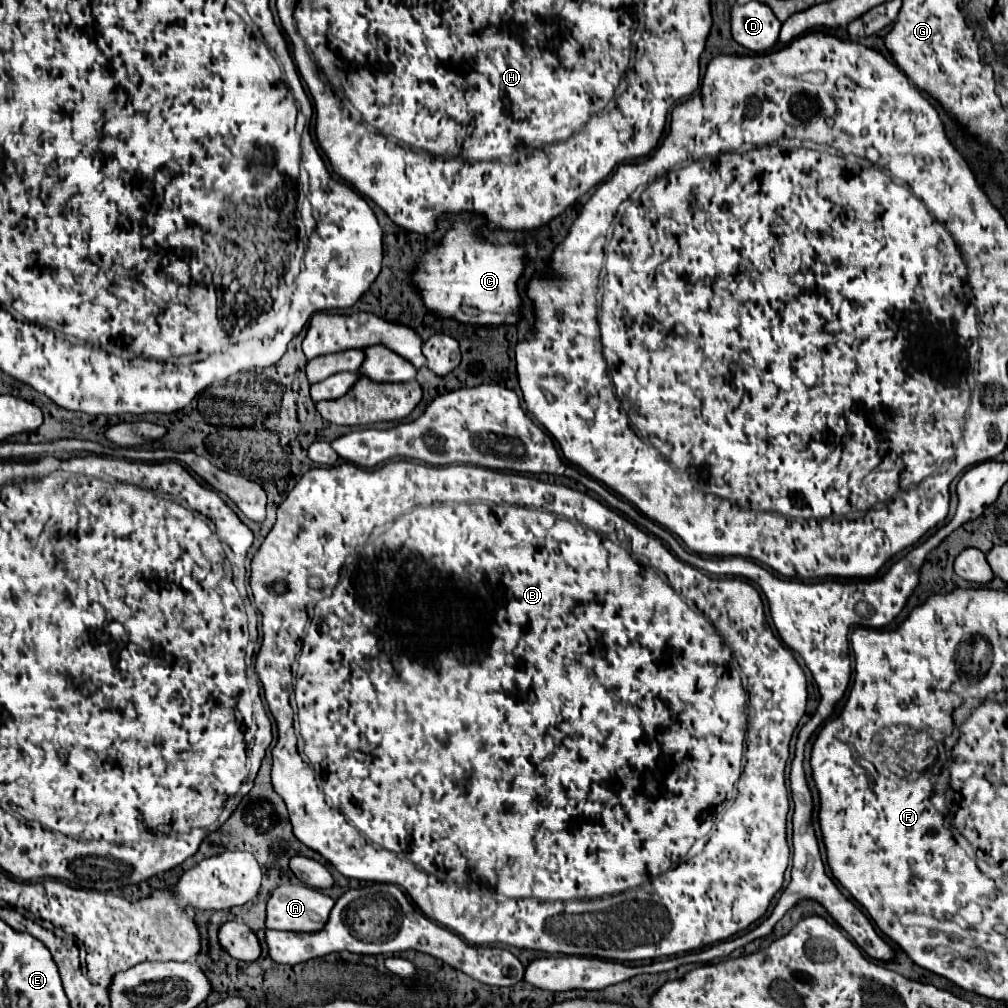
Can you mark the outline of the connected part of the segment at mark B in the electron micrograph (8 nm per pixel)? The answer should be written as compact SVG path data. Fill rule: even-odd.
M344 461L344 463L340 463L340 465L338 465L338 467L316 467L316 469L310 469L310 471L308 471L308 473L306 473L306 475L304 475L304 477L302 477L302 479L300 479L300 481L298 481L298 483L296 483L296 487L294 487L294 489L292 489L292 491L290 491L290 493L288 493L288 497L286 497L286 499L284 499L284 503L282 503L282 505L280 505L280 507L278 507L278 519L276 519L276 523L274 523L274 527L272 527L272 531L270 531L270 533L268 533L268 537L266 537L266 539L264 539L264 543L262 543L262 545L260 545L260 549L258 549L258 551L256 551L256 555L254 555L254 559L252 559L252 571L250 571L250 587L252 587L252 595L254 595L254 603L256 603L256 607L258 607L258 611L260 611L260 613L262 613L262 645L260 645L260 651L258 651L258 655L256 655L256 675L258 675L258 679L260 679L260 683L262 683L262 689L264 689L264 697L266 697L266 703L268 703L268 709L270 709L270 713L272 713L272 715L274 715L274 719L276 719L276 725L278 725L278 743L276 743L276 747L274 747L274 749L272 749L272 757L274 757L274 765L272 765L272 783L274 783L274 791L276 791L276 793L278 793L278 795L280 795L280 797L282 797L282 799L284 799L284 803L286 803L286 807L288 807L288 813L290 813L290 823L292 823L292 829L294 829L294 835L296 835L296 839L298 839L298 841L302 841L302 843L304 843L304 845L306 845L306 847L310 847L310 849L314 849L314 851L316 851L316 853L320 853L320 855L322 855L322 857L324 857L324 859L326 859L326 861L328 861L328 863L332 863L332 867L334 867L334 869L336 869L336 871L340 871L340 873L342 873L342 875L344 875L344 877L352 877L352 879L358 879L358 881L372 881L372 883L394 883L394 885L398 885L398 887L402 887L402 889L406 889L406 891L408 891L408 895L410 895L410 897L412 897L412 899L414 899L414 903L416 903L416 905L418 905L418 907L420 907L420 909L422 909L422 913L424 913L424 915L426 915L426 917L430 917L430 919L432 919L432 921L436 921L436 923L440 923L440 925L444 925L444 927L446 927L446 929L450 929L450 931L452 931L452 933L454 933L454 935L458 935L458 937L462 937L462 939L464 939L464 941L468 941L468 943L472 943L472 945L486 945L486 943L488 943L488 945L510 945L510 947L518 947L518 949L536 949L536 951L546 951L546 953L564 953L564 955L584 955L584 957L600 957L600 959L610 959L610 961L644 961L644 959L658 959L658 957L672 957L672 955L680 955L680 953L688 953L688 951L694 951L694 949L704 949L704 947L708 947L708 945L712 945L712 943L716 943L716 941L724 941L724 939L728 939L728 937L732 937L732 935L734 935L734 933L738 933L738 931L744 931L744 929L746 929L746 927L750 927L750 925L752 925L752 923L754 923L754 921L758 921L758 919L760 919L760 917L762 917L762 915L764 915L764 913L766 913L766 909L768 909L768 905L770 905L770 901L772 901L772 897L774 897L774 895L776 895L776 893L778 893L778 889L780 889L780 887L782 887L782 881L784 881L784 871L786 871L786 868L787 868L787 866L788 866L788 863L789 863L789 859L790 859L790 849L789 849L789 846L788 846L788 841L786 841L786 815L788 815L788 809L790 809L790 795L788 795L788 789L786 789L786 781L784 781L784 769L786 769L786 761L788 761L788 757L790 757L790 739L792 739L792 733L794 733L794 729L796 729L796 725L798 725L798 723L800 723L800 719L802 719L802 715L804 715L804 713L806 713L806 697L808 697L808 693L806 693L806 675L804 675L804 671L802 671L802 667L800 667L800 665L798 665L798 661L796 661L796 659L794 659L794 655L792 655L792 653L790 653L790 651L788 651L788 649L786 649L786 647L784 647L784 645L782 645L782 643L780 643L780 641L778 641L778 639L776 639L776 637L774 637L774 633L772 633L772 629L770 629L770 625L768 625L768 623L766 623L766 617L764 617L764 605L762 605L762 599L760 599L760 595L758 595L758 591L756 591L756 589L754 589L754 587L752 587L752 585L750 585L750 583L746 583L746 581L742 581L742 579L720 579L720 577L716 577L716 579L712 579L712 577L710 577L710 575L706 575L706 573L702 573L702 571L700 571L700 569L694 569L694 567L692 567L692 565L688 565L688 563L684 563L684 561L680 561L680 559L676 559L676 557L674 557L674 554L673 554L673 553L672 553L672 552L671 552L671 551L670 551L670 550L669 550L669 549L668 549L668 548L667 548L667 547L664 547L664 545L662 545L662 540L661 540L661 539L658 539L658 538L657 538L657 537L656 537L656 536L654 536L654 535L646 535L646 533L644 533L644 531L640 531L640 529L638 529L638 527L636 527L636 525L632 525L632 523L630 523L630 521L628 521L628 519L626 519L626 517L624 517L624 515L620 515L620 513L616 513L616 511L614 511L614 509L610 509L610 507L606 507L606 505L602 505L602 503L600 503L600 501L596 501L596 499L592 499L592 497L590 497L590 495L586 495L586 493L580 493L580 491L577 491L577 490L574 490L574 489L571 489L571 488L568 488L568 487L566 487L566 486L564 486L564 485L558 485L558 484L554 484L554 483L549 483L549 482L543 482L543 481L539 481L539 480L538 480L538 479L537 479L537 478L535 478L535 477L530 477L530 476L526 476L526 475L524 475L524 474L518 474L518 473L498 473L498 471L492 471L492 469L484 469L484 467L474 467L474 465L450 465L450 467L430 467L430 465L422 465L422 463L408 463L408 461L398 461L398 463L388 463L388 465L386 465L386 467L382 467L382 469L376 469L376 471L366 471L366 469L360 469L360 467L356 467L356 465L352 465L352 463L346 463L346 461ZM310 577L318 577L318 579L322 579L322 583L324 583L324 587L322 587L322 589L320 589L320 591L316 591L316 589L310 589L310 585L308 585L308 579L310 579ZM314 601L316 601L316 607L314 607L314 619L312 619L312 623L310 623L310 625L308 625L308 629L306 629L306 619L308 619L308 607L310 607L310 603L314 603ZM302 643L304 643L304 647L308 647L308 653L312 653L312 651L314 651L314 653L316 653L316 651L318 651L318 647L320 647L320 651L318 651L318 653L320 653L320 677L318 677L318 679L314 679L314 677L310 677L310 675L306 675L306 669L302 669L302 665L300 665L300 667L298 667L298 673L296 673L296 679L294 679L294 677L292 677L292 663L294 663L294 661L296 661L296 655L298 655L298 653L300 653L300 647L302 647ZM292 679L294 679L294 699L296 699L296 707L298 707L298 719L300 719L300 735L302 735L302 737L304 737L304 739L308 739L308 741L306 741L306 743L308 743L308 745L306 745L306 749L304 749L304 751L306 751L306 755L308 755L308 761L310 761L310 763L306 763L306 761L302 761L302 757L300 757L300 753L298 753L298 747L296 747L296 733L294 733L294 727L292 727L292 705L290 705L290 685L292 685ZM734 783L736 783L736 793L738 793L738 799L732 799L732 807L728 807L728 811L724 811L724 815L720 815L720 819L716 819L716 813L718 813L718 807L720 807L720 803L724 803L724 801L726 801L726 795L728 795L728 793L730 793L730 791L732 791L732 787L734 787ZM706 835L708 835L708 839L704 839L704 841L702 841L702 843L704 843L704 847L702 847L702 849L700 849L700 851L692 851L692 857L690 857L690 859L686 859L686 855L688 855L688 853L690 853L690 849L692 849L692 845L694 845L694 843L696 843L696 841L698 841L698 839L702 839L702 837L706 837Z

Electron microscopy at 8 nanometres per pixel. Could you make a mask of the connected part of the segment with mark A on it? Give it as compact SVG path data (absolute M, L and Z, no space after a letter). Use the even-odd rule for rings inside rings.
M284 883L276 887L266 903L266 929L278 931L320 931L328 921L330 909L334 907L334 899L322 895L320 891L306 885Z

